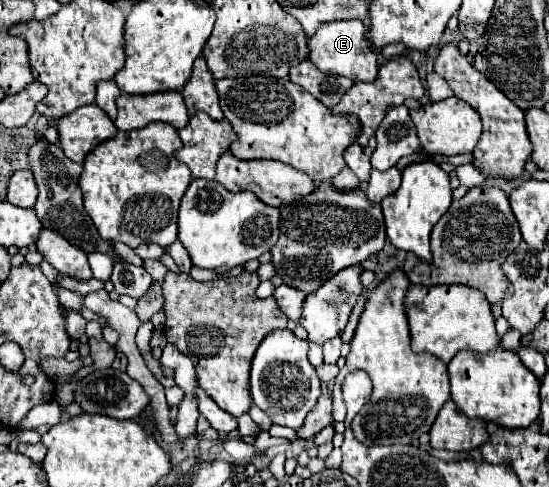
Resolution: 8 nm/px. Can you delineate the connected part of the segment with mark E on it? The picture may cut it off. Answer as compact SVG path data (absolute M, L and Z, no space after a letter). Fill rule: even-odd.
M340 20L340 22L324 22L318 32L308 40L310 44L310 60L318 70L336 72L340 76L352 78L352 82L372 82L378 76L378 56L372 50L368 38L368 28L360 20Z

